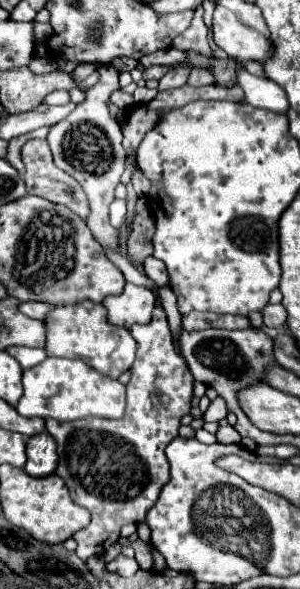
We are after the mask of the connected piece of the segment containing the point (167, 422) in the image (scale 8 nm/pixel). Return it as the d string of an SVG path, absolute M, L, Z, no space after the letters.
M107 249L105 255L121 269L127 281L157 293L157 307L149 323L131 327L139 349L129 369L131 379L125 415L121 419L87 417L69 423L55 419L45 421L45 429L57 441L59 467L55 473L67 483L73 501L91 511L91 523L73 535L79 543L75 553L83 561L93 555L103 555L105 549L119 539L119 527L125 523L141 523L149 507L155 505L163 485L169 481L165 447L177 437L181 417L191 411L193 399L193 375L185 359L175 353L167 313L159 299L159 287L147 275L139 273L119 251Z

